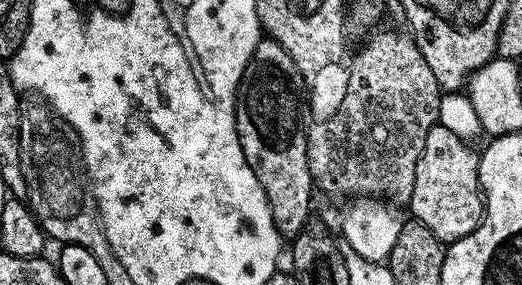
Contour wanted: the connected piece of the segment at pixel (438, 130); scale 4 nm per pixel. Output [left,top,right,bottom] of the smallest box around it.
[407,124,486,244]

